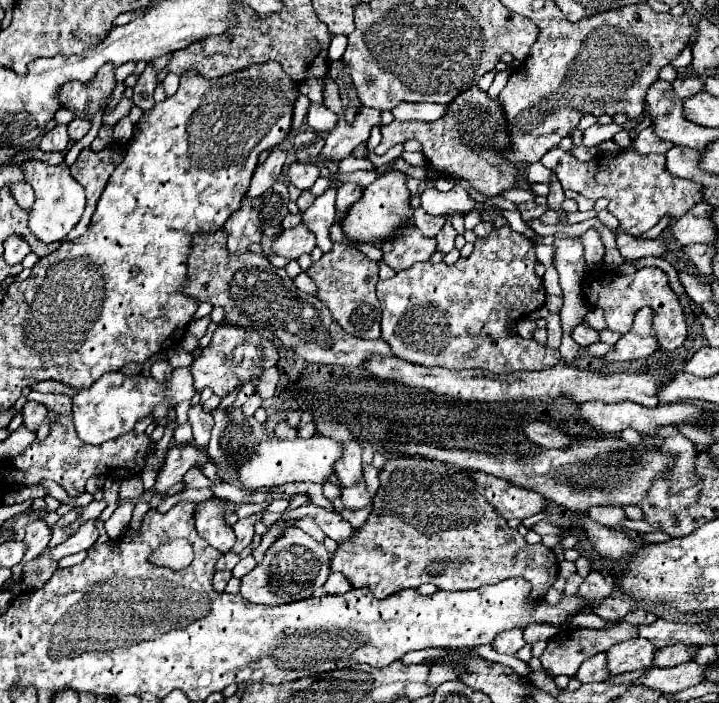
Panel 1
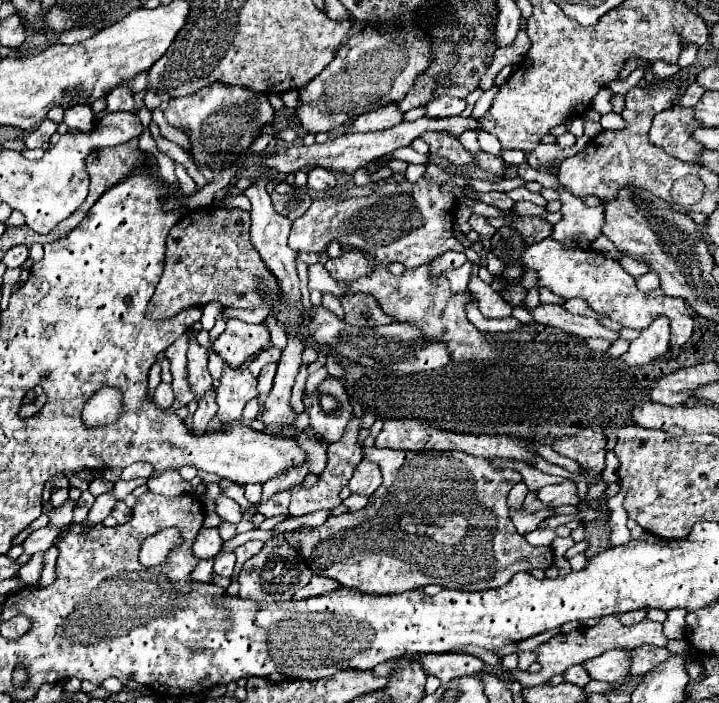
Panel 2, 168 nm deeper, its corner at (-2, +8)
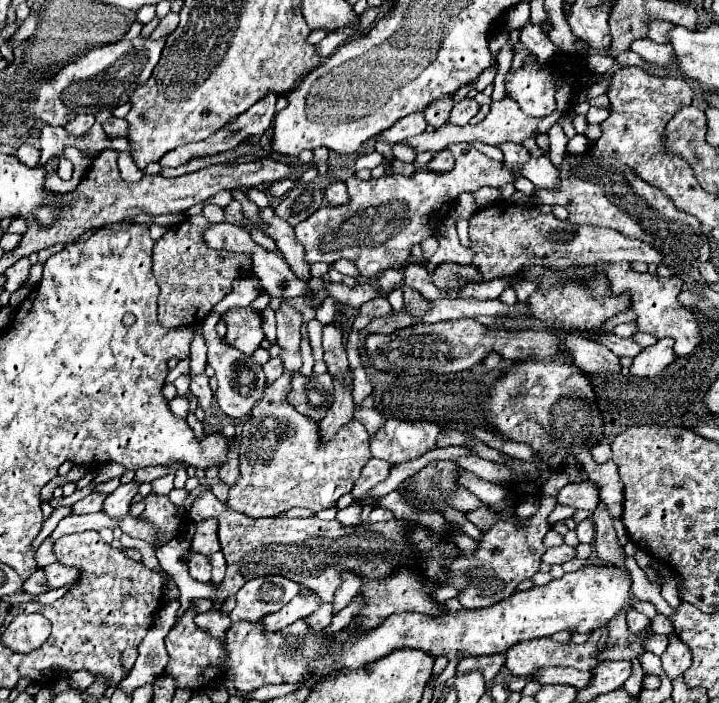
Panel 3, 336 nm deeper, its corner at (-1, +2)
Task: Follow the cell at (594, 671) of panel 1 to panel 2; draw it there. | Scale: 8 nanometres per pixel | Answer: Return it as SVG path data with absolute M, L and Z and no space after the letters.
M575 664L565 672L565 682L577 684L577 686L585 686L591 678L587 676L587 670L583 668L583 664Z

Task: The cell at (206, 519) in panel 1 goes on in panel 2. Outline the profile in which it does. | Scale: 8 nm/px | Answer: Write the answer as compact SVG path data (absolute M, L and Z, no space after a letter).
M203 526L199 530L195 544L193 544L193 552L199 558L211 558L211 556L217 556L221 552L221 546L223 546L223 540L219 536L219 528Z

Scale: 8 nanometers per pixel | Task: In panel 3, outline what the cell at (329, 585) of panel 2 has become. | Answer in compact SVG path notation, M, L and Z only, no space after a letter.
M302 590L290 604L286 604L282 610L272 612L264 618L260 618L260 624L266 632L276 632L276 630L284 630L286 626L294 624L300 618L310 616L318 606L322 604L320 596L312 590Z

